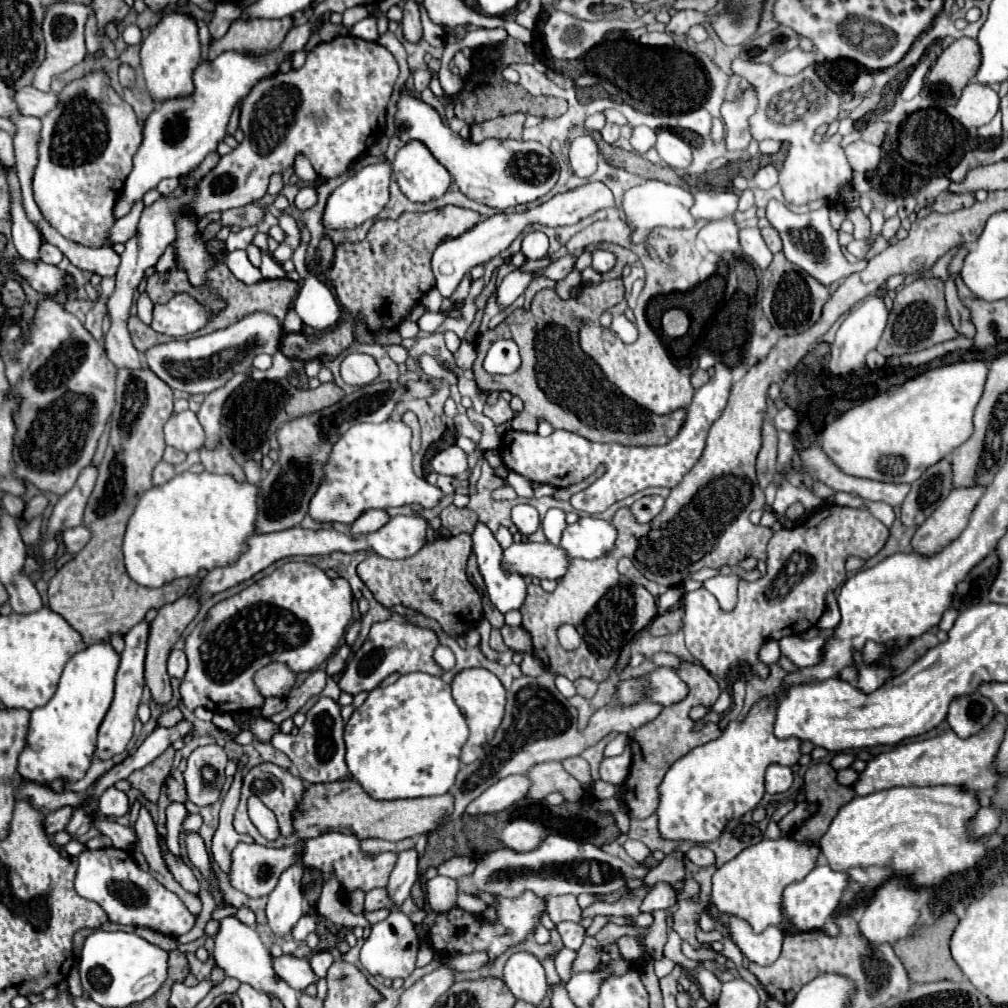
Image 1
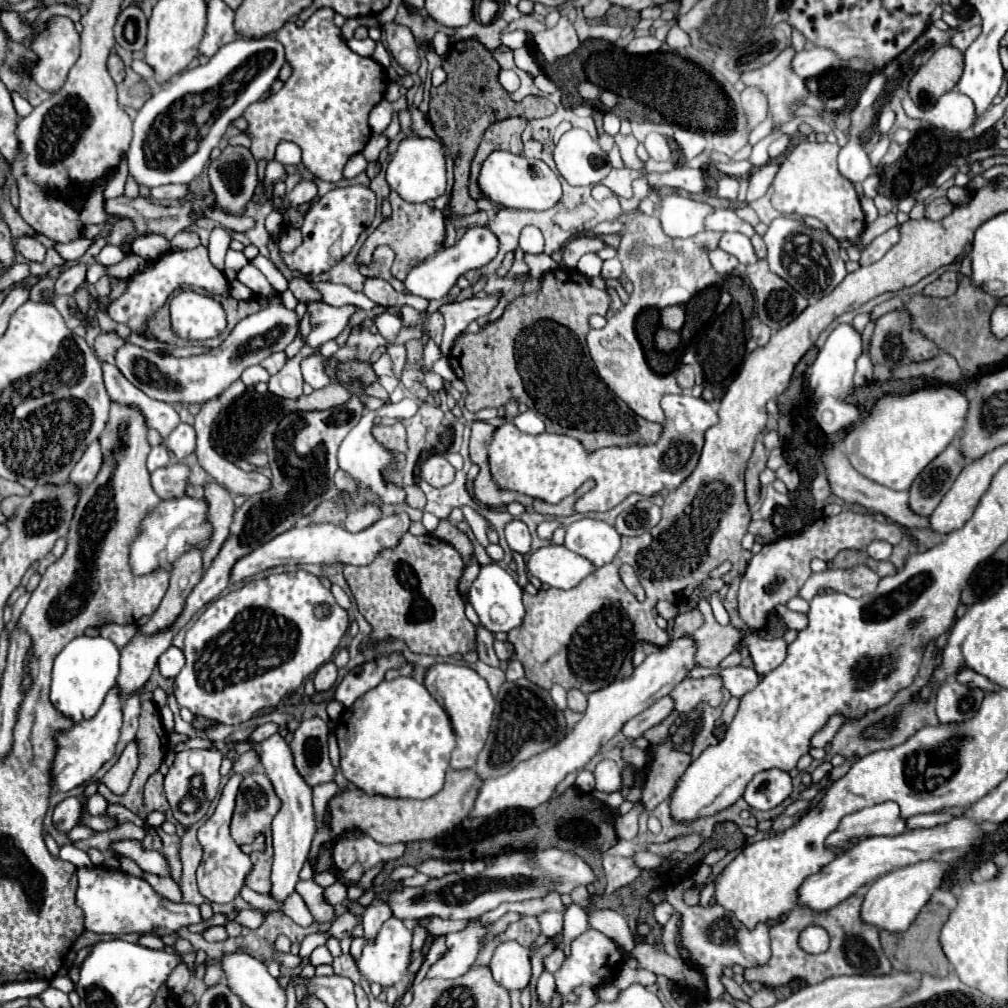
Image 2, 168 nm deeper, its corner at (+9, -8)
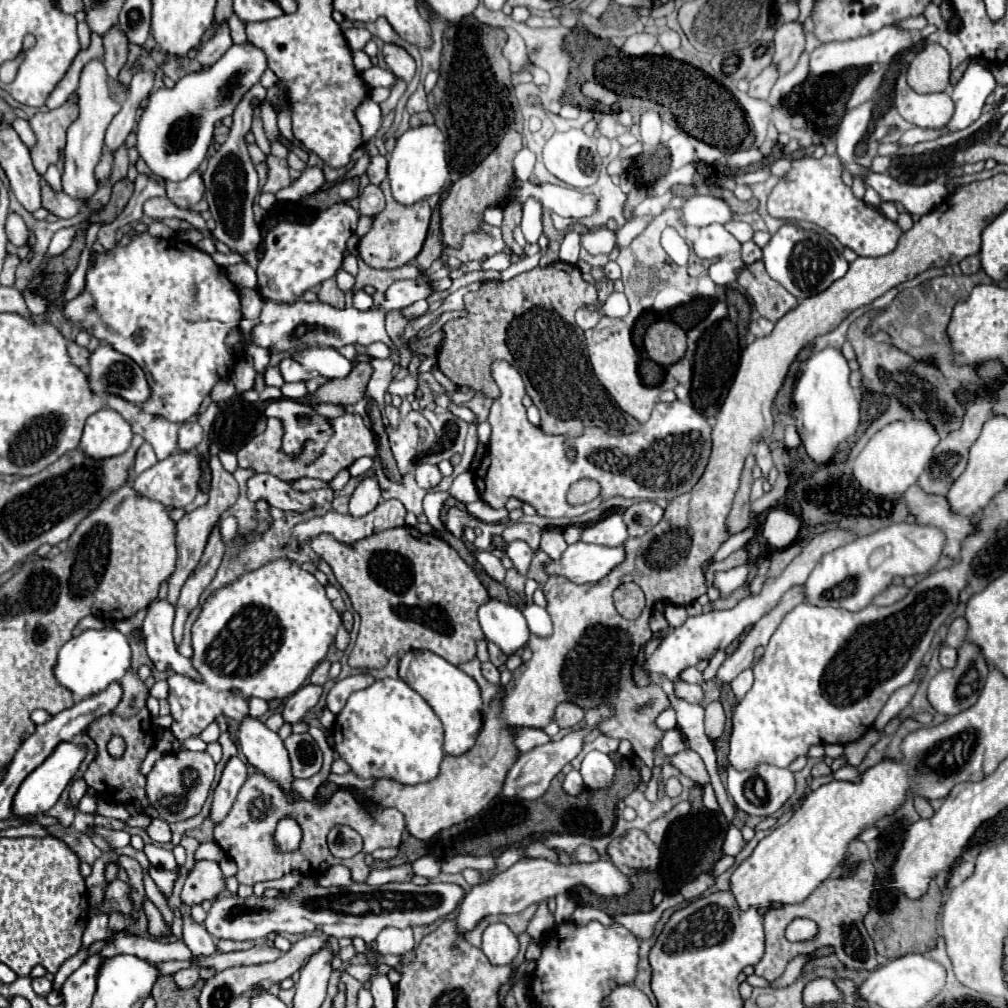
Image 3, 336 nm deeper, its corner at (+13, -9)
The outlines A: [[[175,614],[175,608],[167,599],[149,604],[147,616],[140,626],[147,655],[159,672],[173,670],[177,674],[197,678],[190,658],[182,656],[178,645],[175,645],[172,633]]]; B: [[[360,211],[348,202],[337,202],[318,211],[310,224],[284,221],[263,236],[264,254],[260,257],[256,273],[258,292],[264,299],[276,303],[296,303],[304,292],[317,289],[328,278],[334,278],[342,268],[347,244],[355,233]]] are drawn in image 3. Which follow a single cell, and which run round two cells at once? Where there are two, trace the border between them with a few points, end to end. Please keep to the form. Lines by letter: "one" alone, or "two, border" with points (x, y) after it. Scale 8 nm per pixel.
A: one
B: one

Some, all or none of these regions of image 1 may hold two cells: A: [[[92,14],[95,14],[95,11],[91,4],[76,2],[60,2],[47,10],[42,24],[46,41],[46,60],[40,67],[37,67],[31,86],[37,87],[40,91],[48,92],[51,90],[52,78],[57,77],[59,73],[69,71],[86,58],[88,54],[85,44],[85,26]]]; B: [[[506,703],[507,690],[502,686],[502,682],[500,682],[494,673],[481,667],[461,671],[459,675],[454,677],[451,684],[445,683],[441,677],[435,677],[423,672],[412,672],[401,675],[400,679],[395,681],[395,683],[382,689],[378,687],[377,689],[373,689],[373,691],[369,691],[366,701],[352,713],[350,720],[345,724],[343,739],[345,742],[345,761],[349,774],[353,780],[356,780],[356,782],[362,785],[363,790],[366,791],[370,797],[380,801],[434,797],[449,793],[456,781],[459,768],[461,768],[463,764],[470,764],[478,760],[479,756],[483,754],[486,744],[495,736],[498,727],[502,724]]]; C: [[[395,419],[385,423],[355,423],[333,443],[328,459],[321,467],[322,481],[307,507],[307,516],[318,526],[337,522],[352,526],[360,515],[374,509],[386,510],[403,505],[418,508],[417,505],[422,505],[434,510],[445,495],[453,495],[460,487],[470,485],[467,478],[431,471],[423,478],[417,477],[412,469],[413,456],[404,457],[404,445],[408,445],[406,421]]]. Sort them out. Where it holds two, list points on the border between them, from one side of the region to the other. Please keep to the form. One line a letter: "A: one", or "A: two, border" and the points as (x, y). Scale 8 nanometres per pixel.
A: one
B: two, border (451, 684), (451, 697), (468, 727), (468, 736), (459, 754), (459, 761), (462, 764)
C: two, border (426, 476), (430, 482), (435, 484), (445, 494)

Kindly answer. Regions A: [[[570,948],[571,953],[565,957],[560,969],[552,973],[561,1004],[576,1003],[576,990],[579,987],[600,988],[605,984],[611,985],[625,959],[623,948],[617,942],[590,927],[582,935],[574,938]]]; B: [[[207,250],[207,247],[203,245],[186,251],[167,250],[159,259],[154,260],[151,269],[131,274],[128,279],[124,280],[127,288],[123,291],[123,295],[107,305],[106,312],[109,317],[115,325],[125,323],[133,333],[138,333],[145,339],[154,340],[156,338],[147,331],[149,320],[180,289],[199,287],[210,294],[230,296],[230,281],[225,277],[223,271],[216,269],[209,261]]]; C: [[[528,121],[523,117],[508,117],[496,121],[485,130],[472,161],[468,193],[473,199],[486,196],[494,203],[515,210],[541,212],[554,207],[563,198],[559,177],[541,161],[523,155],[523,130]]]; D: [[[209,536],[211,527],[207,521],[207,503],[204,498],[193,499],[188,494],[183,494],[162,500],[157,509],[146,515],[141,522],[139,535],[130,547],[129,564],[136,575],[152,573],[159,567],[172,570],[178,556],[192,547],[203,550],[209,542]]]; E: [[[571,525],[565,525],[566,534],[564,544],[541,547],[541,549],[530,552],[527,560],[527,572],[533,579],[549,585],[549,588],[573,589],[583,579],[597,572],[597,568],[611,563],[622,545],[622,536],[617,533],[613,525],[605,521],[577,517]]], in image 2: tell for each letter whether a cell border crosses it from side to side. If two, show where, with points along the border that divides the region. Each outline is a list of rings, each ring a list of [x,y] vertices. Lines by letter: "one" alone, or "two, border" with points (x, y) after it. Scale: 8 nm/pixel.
A: one
B: one
C: two, border (522, 154), (508, 150), (495, 150), (482, 163), (477, 182), (483, 196)
D: one
E: two, border (563, 546), (567, 546), (571, 550), (582, 554), (598, 567)

